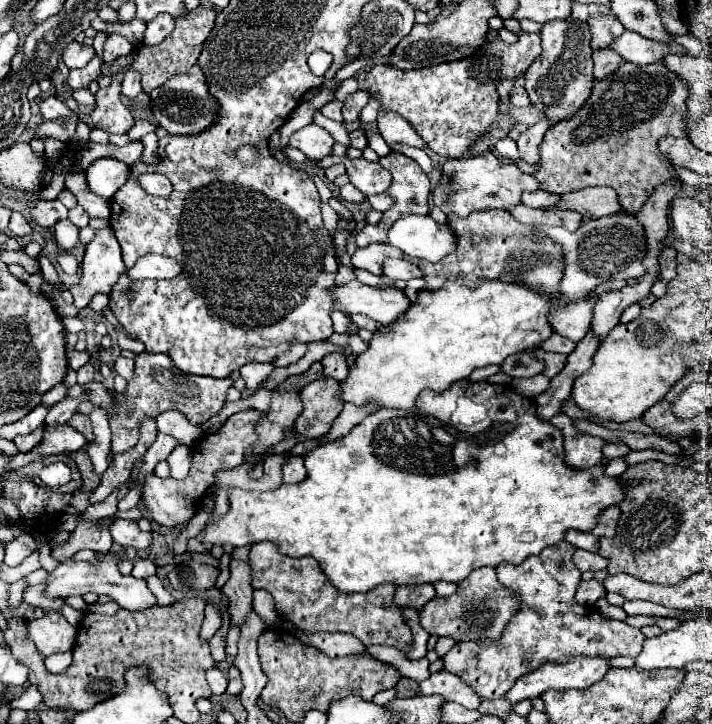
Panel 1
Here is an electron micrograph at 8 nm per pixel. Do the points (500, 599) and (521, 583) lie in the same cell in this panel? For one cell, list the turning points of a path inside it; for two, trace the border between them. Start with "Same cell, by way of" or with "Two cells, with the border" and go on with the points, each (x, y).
Two cells, with the border (507, 626), (510, 624), (511, 618), (520, 610), (521, 597), (515, 591), (507, 590), (502, 585), (502, 582), (498, 579), (496, 568)

